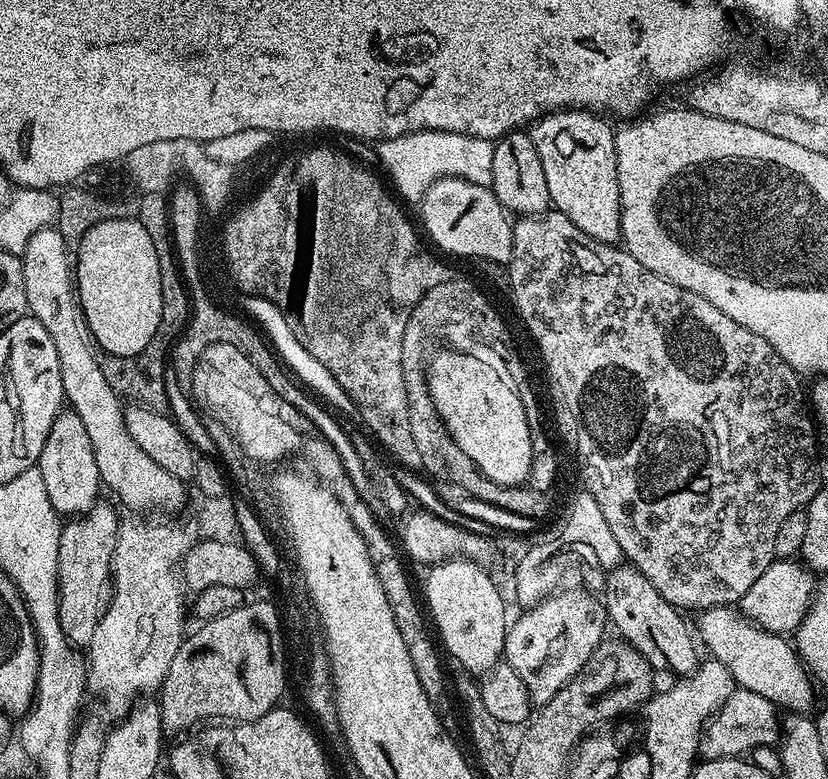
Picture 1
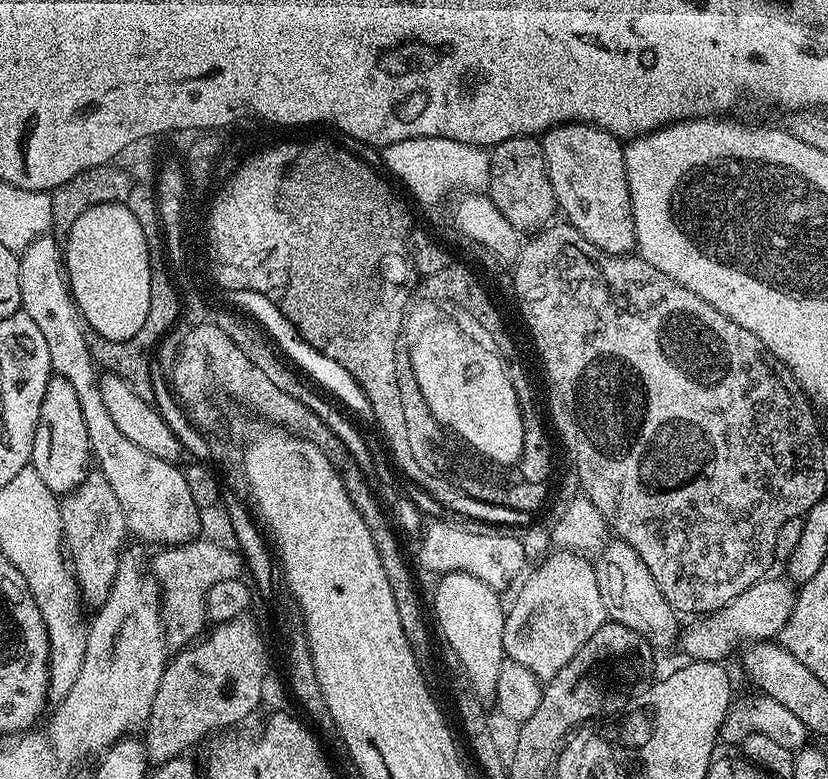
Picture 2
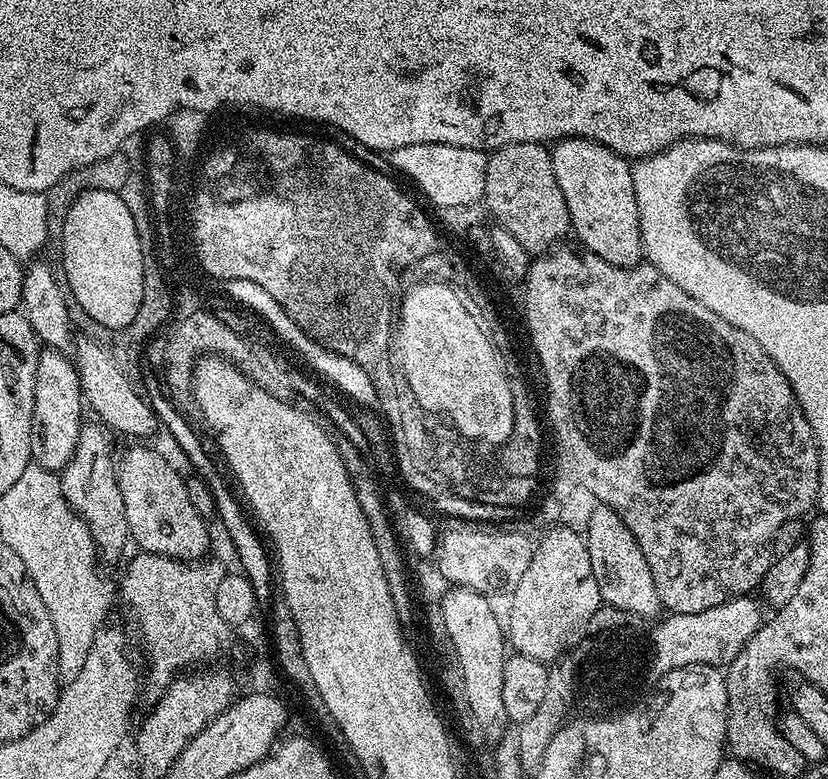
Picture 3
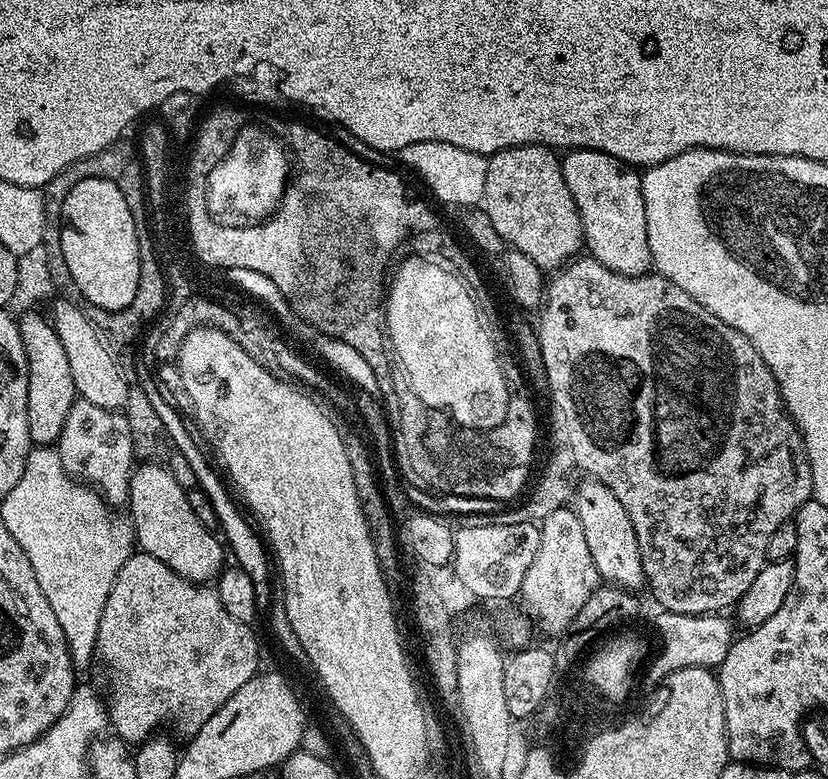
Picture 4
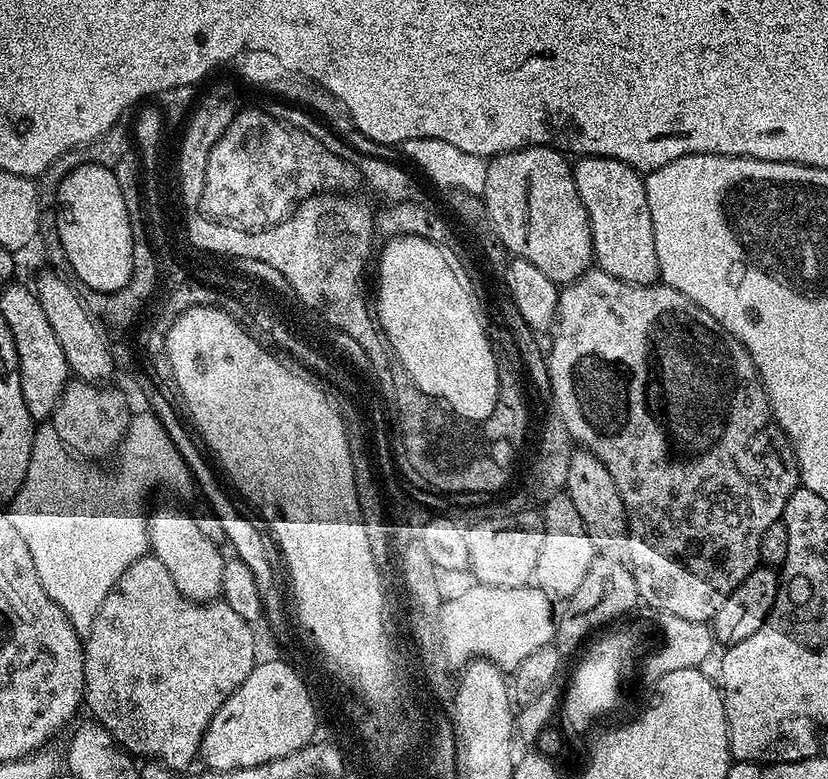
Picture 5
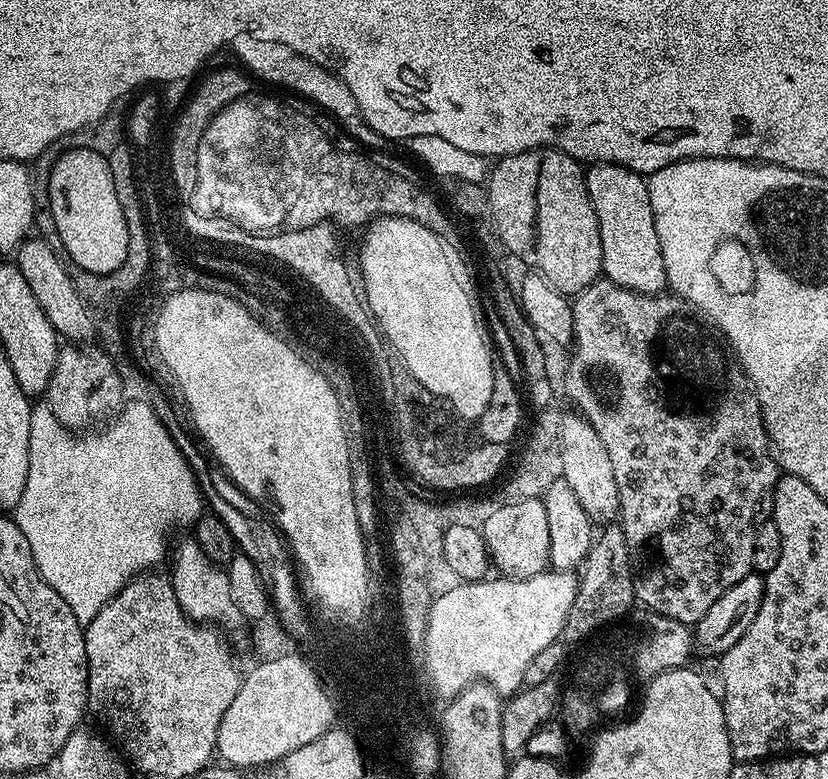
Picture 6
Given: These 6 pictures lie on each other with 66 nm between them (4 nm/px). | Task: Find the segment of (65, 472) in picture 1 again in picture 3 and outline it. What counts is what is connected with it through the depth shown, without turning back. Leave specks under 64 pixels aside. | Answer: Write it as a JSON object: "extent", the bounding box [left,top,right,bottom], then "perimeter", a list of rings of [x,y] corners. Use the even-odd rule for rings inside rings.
{"extent":[30,350,86,473],"perimeter":[[[44,350],[38,358],[38,370],[34,382],[34,410],[30,426],[30,450],[32,460],[48,472],[61,473],[70,462],[78,446],[82,419],[80,411],[85,411],[86,404],[80,391],[80,376],[76,365],[68,360],[63,351]]]}

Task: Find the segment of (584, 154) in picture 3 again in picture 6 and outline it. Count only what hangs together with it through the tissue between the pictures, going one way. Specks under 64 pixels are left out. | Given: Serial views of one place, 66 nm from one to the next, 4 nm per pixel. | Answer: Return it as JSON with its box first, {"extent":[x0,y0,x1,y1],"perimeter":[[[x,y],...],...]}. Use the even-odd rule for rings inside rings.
{"extent":[584,164,668,296],"perimeter":[[[594,164],[587,169],[584,181],[594,214],[598,214],[598,226],[602,234],[603,275],[618,286],[644,296],[663,293],[668,288],[668,275],[662,262],[658,230],[654,226],[654,210],[650,206],[647,179],[621,164]]]}

